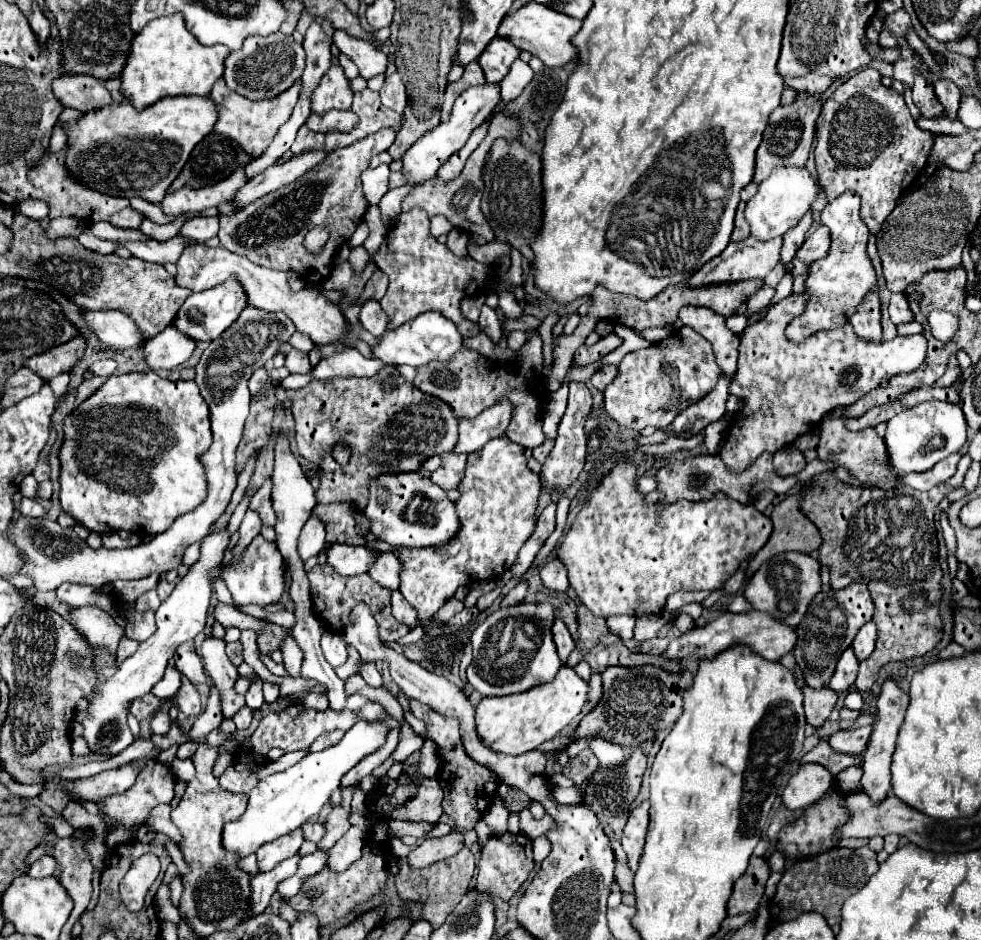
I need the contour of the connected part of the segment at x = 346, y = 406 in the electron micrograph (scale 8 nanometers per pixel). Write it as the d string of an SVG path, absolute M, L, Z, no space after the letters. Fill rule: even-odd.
M385 369L381 373L377 373L375 377L339 377L339 379L327 379L327 381L311 381L307 387L301 387L301 389L291 389L291 391L285 391L285 389L277 389L277 399L279 401L291 401L291 411L293 411L293 417L295 417L295 431L297 431L297 445L299 445L299 453L317 463L323 471L323 477L321 477L321 485L317 489L317 503L335 503L335 501L351 501L357 509L365 509L367 505L367 497L369 497L369 481L375 477L375 475L381 475L381 473L391 473L391 471L419 471L421 469L421 463L427 459L427 457L433 457L433 455L439 455L439 453L445 453L449 449L455 447L457 443L457 429L459 429L459 419L455 419L455 413L451 411L451 407L447 403L443 403L443 399L435 397L435 395L427 395L425 391L419 391L417 387L413 387L413 383L405 381L397 371L393 369ZM335 443L347 443L353 453L351 453L351 459L345 467L339 467L339 463L335 461L333 457L333 447Z

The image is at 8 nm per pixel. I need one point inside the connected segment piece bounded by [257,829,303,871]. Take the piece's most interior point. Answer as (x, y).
(270, 854)

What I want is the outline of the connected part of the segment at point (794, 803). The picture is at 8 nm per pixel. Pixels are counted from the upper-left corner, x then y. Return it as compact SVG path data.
M817 763L801 765L783 791L783 805L787 809L801 809L815 803L831 789L833 779L831 771L819 767Z

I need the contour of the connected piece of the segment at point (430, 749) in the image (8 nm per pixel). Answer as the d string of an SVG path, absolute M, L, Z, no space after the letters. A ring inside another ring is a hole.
M430 739L425 740L420 750L420 761L417 773L421 777L435 777L439 773L439 754L436 744Z

